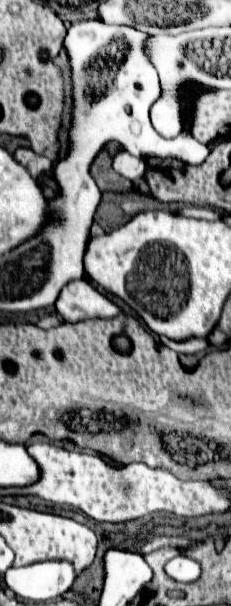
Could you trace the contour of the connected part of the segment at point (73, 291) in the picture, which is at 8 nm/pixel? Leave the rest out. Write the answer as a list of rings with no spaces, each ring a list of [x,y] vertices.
[[[75,279],[64,286],[55,307],[63,321],[71,323],[91,317],[115,317],[121,313],[119,307],[91,287],[87,279]]]

